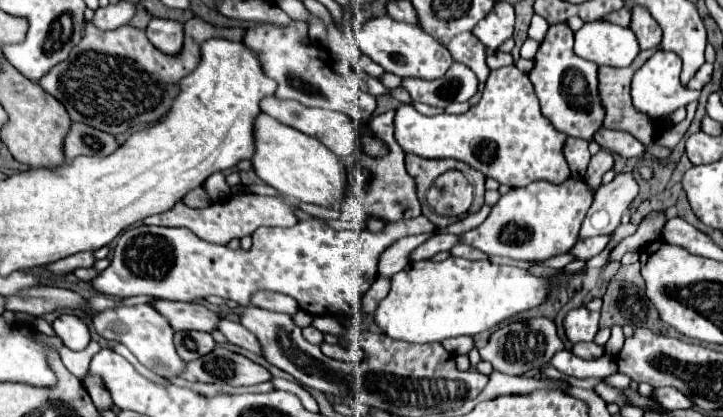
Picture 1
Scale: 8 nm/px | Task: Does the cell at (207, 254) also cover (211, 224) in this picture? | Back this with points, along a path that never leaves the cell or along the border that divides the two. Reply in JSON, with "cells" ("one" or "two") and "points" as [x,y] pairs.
{"cells":"two","points":[[142,223],[148,226],[187,228],[203,241],[207,241],[207,243],[228,245]]}

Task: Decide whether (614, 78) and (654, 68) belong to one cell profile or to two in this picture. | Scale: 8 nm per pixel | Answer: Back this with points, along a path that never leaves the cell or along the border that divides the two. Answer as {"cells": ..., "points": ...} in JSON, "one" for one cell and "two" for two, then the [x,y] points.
{"cells":"two","points":[[655,121],[654,119],[651,119],[646,113],[639,111],[633,105],[630,90],[633,75],[658,50]]}

